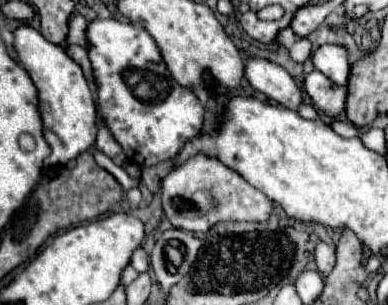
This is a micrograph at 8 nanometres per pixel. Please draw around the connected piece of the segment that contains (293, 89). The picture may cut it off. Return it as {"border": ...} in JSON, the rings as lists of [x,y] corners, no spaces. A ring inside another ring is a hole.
{"border":[[[261,56],[247,58],[245,78],[257,92],[277,100],[285,108],[297,110],[297,106],[301,104],[301,90],[297,88],[291,74],[283,66],[267,58]]]}

